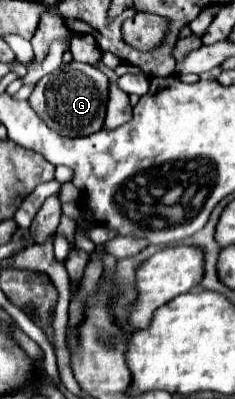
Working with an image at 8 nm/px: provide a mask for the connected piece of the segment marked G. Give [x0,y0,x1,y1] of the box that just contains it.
[28,61,108,137]

